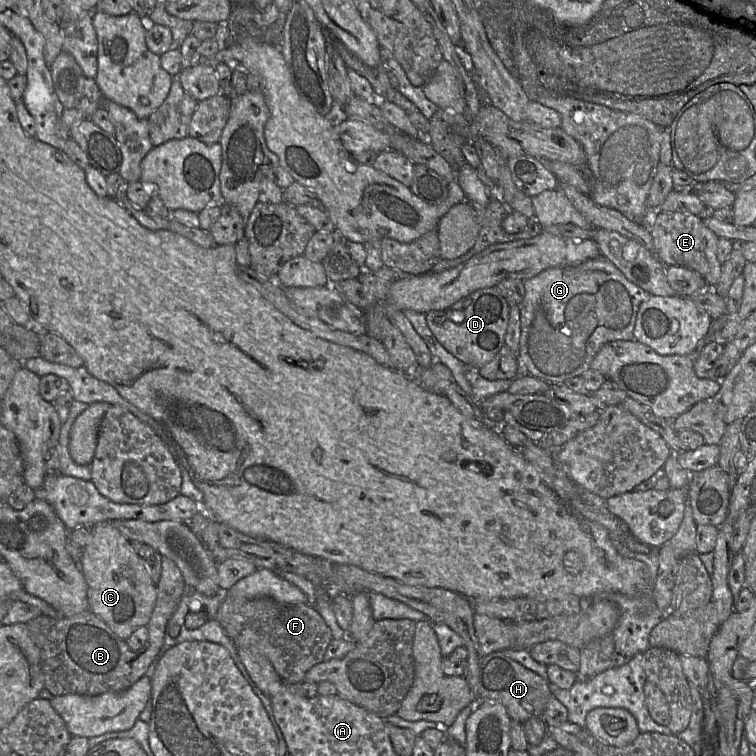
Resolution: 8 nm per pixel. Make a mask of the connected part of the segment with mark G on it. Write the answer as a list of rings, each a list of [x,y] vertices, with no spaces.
[[[599,255],[574,266],[553,267],[523,281],[525,294],[520,307],[521,335],[518,360],[522,374],[549,384],[563,384],[590,369],[599,350],[608,342],[634,339],[634,327],[640,305],[651,294],[629,281],[606,257]]]

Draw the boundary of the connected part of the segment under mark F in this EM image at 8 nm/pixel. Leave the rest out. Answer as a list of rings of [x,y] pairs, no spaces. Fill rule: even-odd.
[[[223,593],[216,621],[237,648],[259,653],[270,662],[285,684],[297,686],[314,665],[324,661],[325,651],[334,639],[323,617],[313,605],[281,604],[272,598],[246,598]]]

